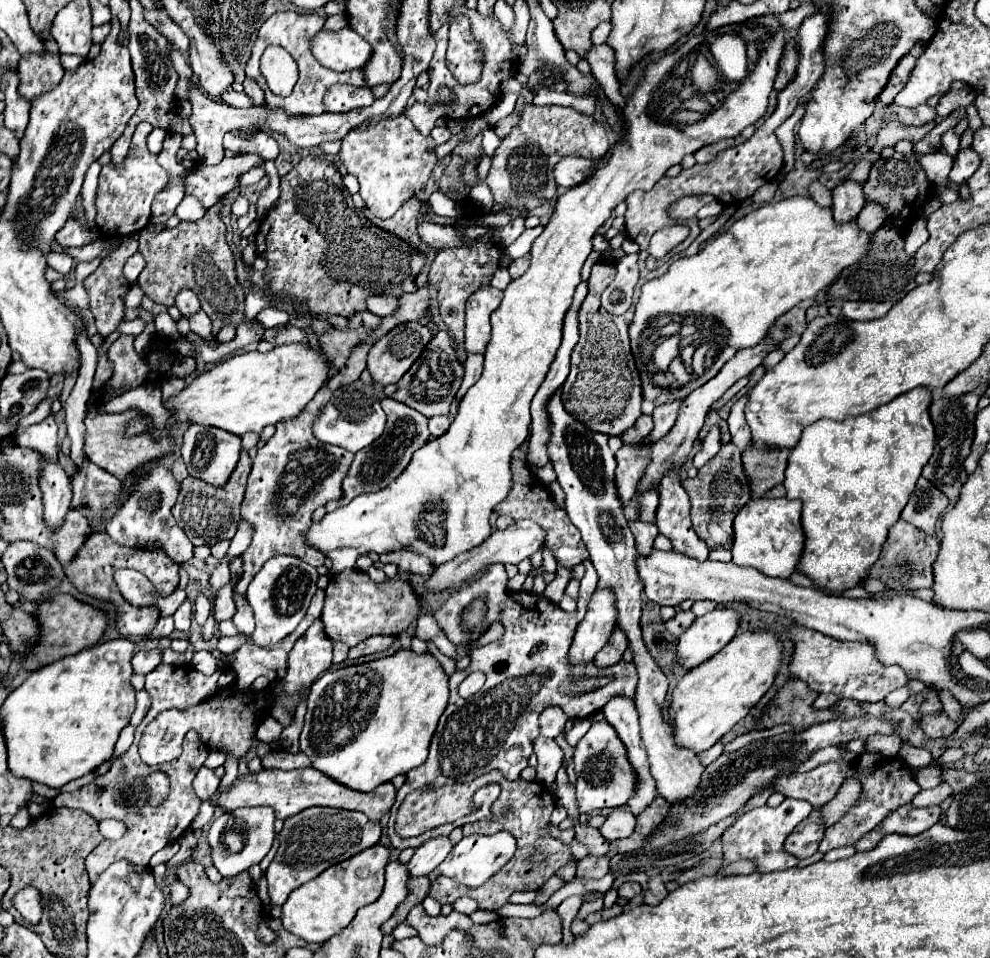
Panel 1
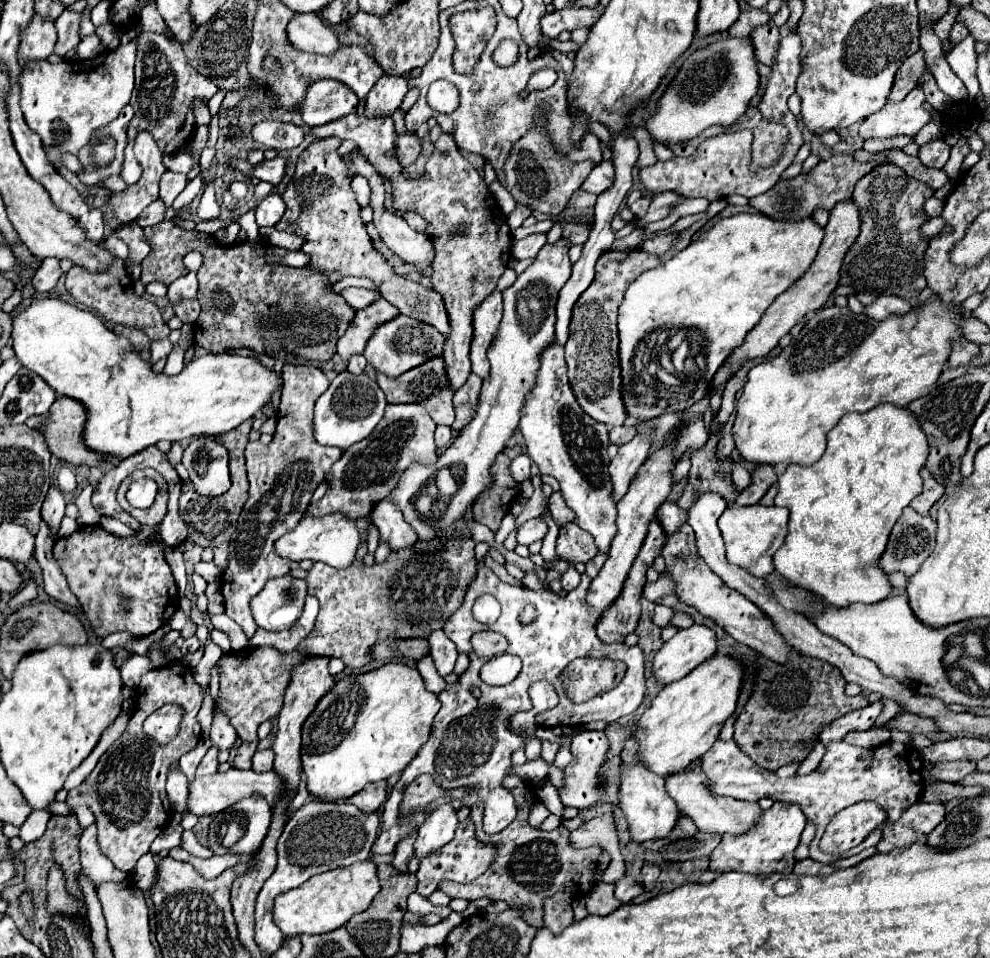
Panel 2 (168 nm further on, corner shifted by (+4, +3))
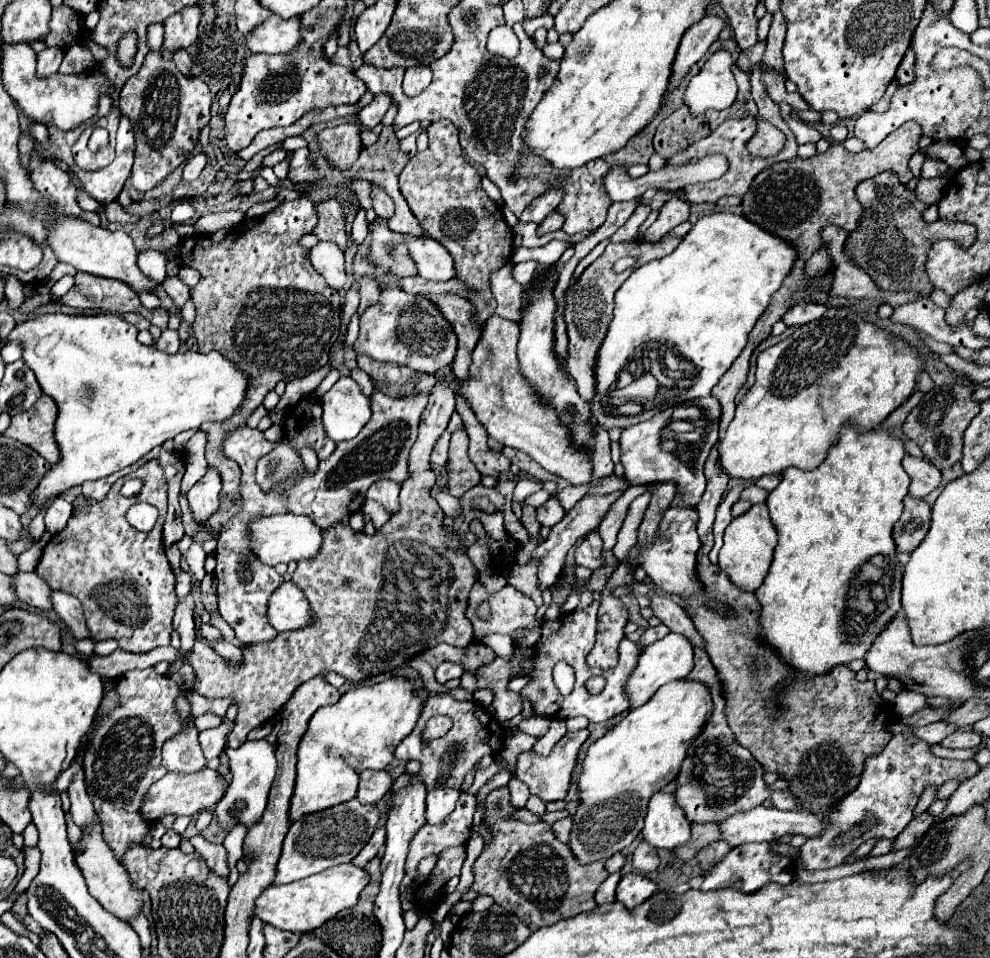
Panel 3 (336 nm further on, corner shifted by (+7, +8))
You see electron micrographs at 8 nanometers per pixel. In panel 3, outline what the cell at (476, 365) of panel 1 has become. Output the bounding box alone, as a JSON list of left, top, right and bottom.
[448,429,480,497]

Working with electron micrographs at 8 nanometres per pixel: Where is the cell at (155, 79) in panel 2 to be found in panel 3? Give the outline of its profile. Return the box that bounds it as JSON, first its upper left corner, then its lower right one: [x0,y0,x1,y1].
[120,51,212,191]

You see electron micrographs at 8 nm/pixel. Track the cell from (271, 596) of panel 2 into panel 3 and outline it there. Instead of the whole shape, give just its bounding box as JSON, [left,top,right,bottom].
[266,581,310,633]

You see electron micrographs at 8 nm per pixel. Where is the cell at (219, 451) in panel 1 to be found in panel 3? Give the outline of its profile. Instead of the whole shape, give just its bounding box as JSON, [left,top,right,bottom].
[186,465,222,523]

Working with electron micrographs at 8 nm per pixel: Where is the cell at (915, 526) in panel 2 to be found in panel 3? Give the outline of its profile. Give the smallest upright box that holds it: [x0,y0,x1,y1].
[892,495,930,553]

